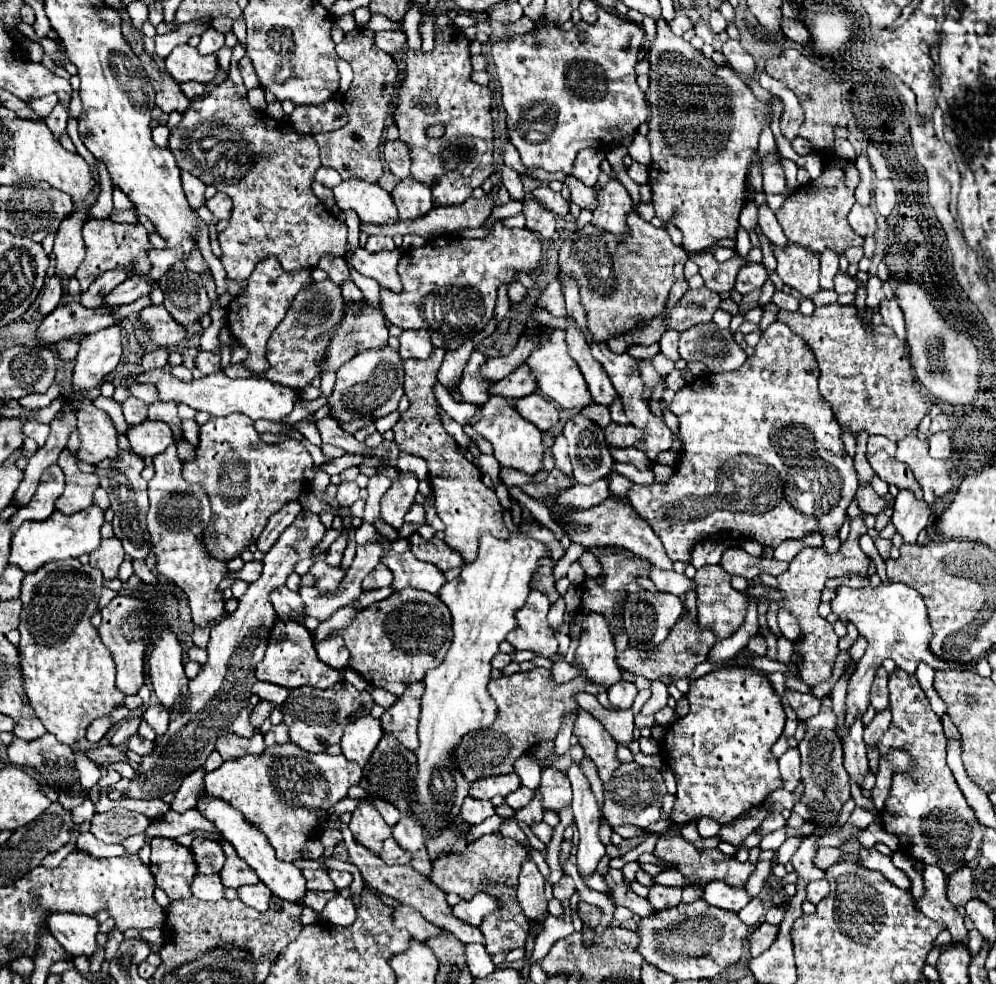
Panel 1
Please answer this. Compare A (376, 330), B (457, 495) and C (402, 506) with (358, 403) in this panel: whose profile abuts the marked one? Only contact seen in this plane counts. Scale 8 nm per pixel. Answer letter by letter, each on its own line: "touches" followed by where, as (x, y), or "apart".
A: touches (359, 352)
B: touches (404, 377)
C: apart

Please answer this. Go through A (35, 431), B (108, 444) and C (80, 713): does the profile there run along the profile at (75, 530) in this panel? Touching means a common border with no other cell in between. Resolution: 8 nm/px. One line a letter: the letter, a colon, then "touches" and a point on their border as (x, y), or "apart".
A: apart
B: apart
C: touches (51, 561)

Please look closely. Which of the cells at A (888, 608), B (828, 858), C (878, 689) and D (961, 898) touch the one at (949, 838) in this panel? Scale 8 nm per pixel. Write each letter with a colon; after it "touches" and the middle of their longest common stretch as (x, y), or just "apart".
A: touches (905, 670)
B: apart
C: touches (888, 691)
D: touches (957, 870)

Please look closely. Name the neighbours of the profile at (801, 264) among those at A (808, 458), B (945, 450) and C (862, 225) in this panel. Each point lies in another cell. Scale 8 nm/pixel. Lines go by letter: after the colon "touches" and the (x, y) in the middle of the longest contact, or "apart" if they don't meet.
A: apart
B: apart
C: apart

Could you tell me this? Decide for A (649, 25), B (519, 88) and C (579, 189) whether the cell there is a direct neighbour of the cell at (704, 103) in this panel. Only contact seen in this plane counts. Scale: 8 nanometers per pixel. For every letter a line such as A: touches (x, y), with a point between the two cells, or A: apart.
A: touches (655, 37)
B: touches (649, 108)
C: apart

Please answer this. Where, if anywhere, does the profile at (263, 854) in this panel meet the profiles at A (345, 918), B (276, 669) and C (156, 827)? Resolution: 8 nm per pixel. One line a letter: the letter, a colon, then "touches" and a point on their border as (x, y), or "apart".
A: apart
B: apart
C: touches (206, 819)

